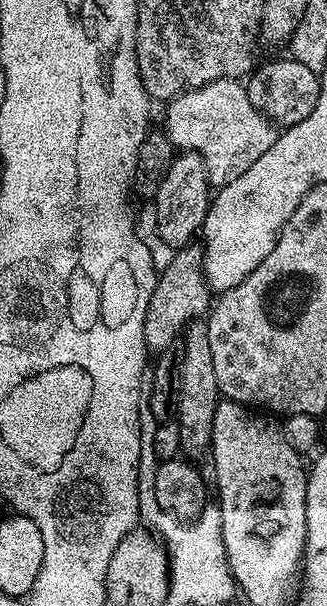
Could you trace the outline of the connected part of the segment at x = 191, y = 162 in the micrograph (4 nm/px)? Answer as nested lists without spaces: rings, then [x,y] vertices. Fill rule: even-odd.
[[[181,151],[166,170],[166,178],[162,178],[162,186],[158,186],[158,194],[154,198],[158,214],[158,234],[167,246],[179,250],[187,248],[197,239],[203,229],[204,219],[210,203],[210,185],[208,183],[208,167],[204,159],[196,152]]]

